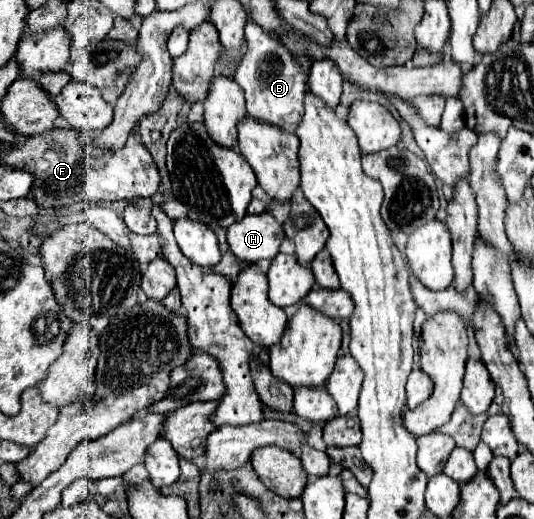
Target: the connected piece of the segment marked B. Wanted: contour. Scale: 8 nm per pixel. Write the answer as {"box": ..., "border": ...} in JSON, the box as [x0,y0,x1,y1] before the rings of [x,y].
{"box":[235,22,305,132],"border":[[[247,22],[245,38],[247,38],[247,52],[237,68],[235,80],[245,90],[247,112],[287,132],[295,132],[303,118],[305,70],[301,70],[301,64],[281,42],[265,36],[265,32],[259,26],[255,26],[255,22]]]}

